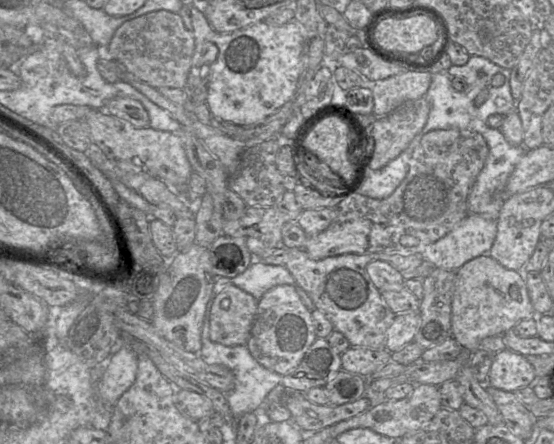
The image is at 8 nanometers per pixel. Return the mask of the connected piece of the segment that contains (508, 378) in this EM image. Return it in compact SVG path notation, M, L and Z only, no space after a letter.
M505 348L495 353L486 386L514 392L525 386L532 386L537 376L527 358Z

